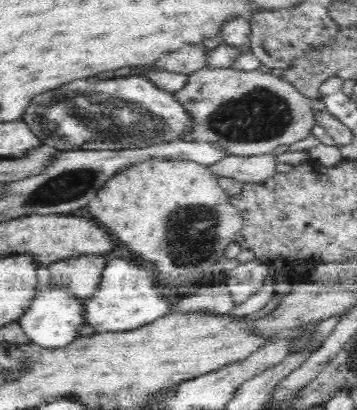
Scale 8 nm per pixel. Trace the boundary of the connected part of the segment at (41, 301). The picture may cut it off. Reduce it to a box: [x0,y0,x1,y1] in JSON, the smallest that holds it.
[17,286,84,349]

